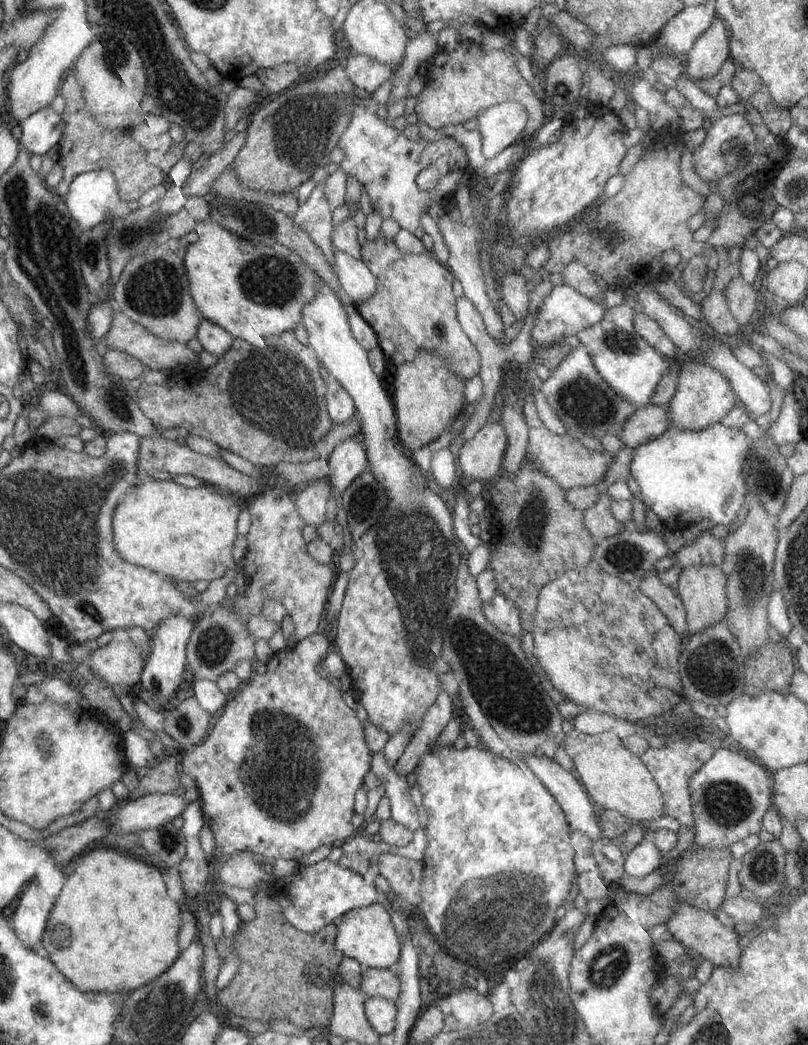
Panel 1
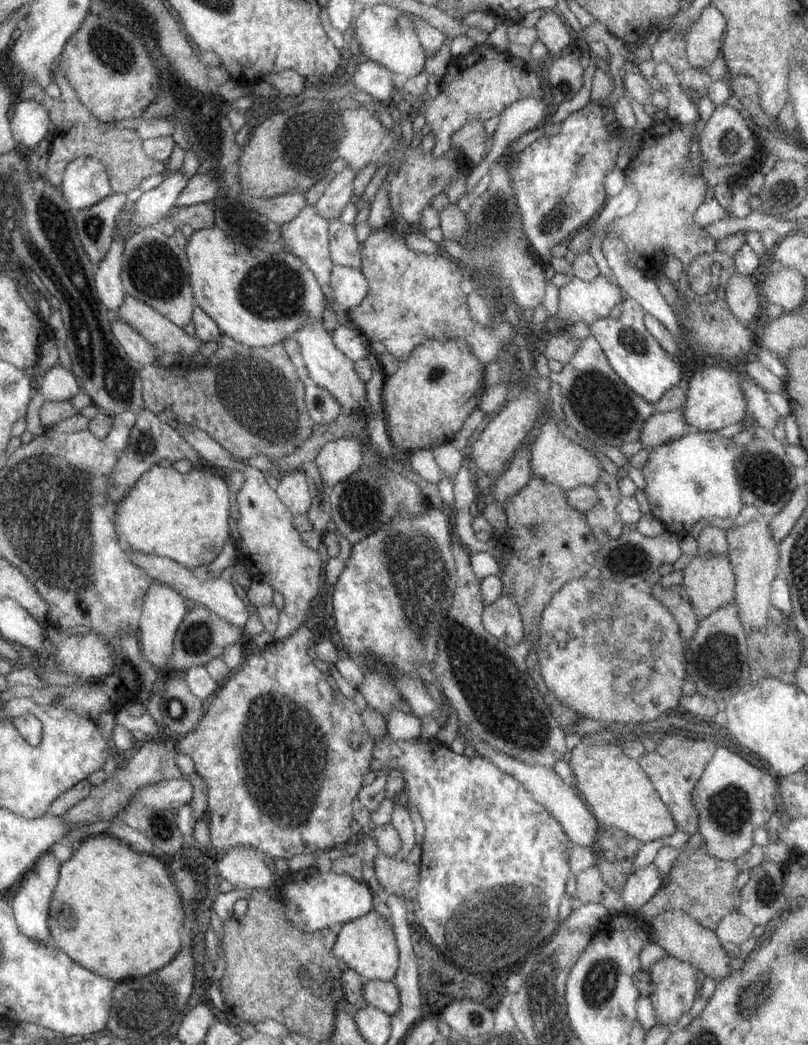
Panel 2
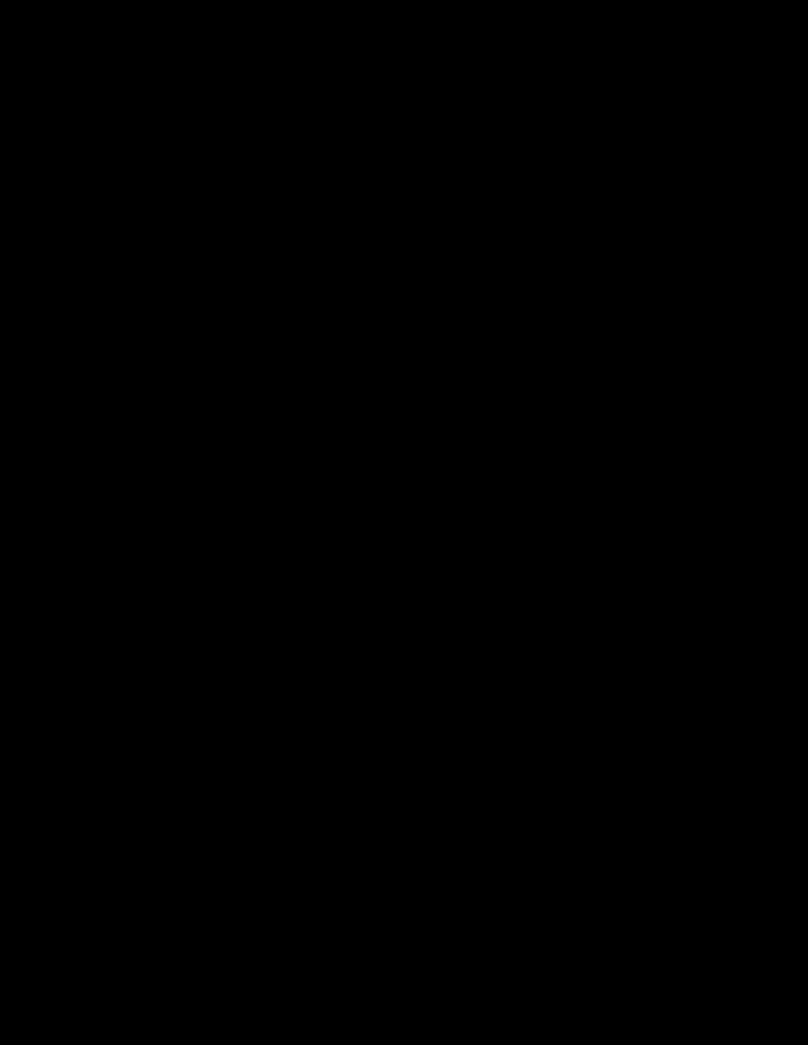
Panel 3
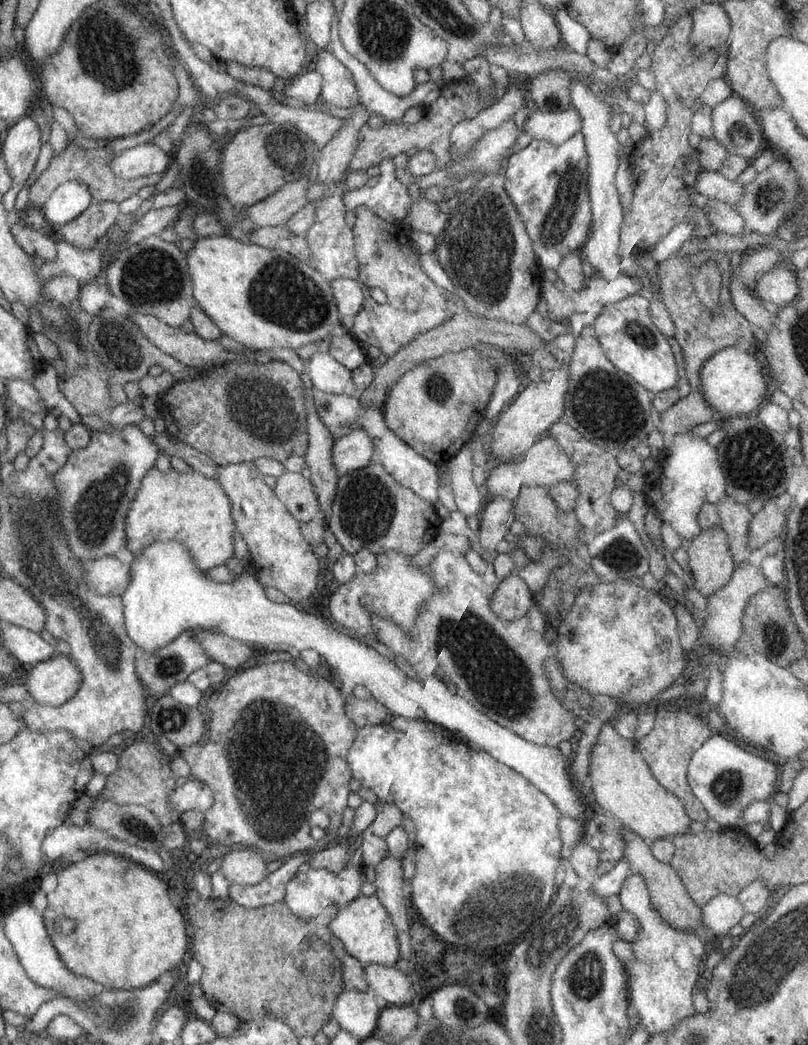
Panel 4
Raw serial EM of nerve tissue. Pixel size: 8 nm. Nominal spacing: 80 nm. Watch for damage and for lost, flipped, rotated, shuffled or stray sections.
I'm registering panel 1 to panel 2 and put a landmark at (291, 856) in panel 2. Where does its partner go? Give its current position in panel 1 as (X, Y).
(292, 857)

